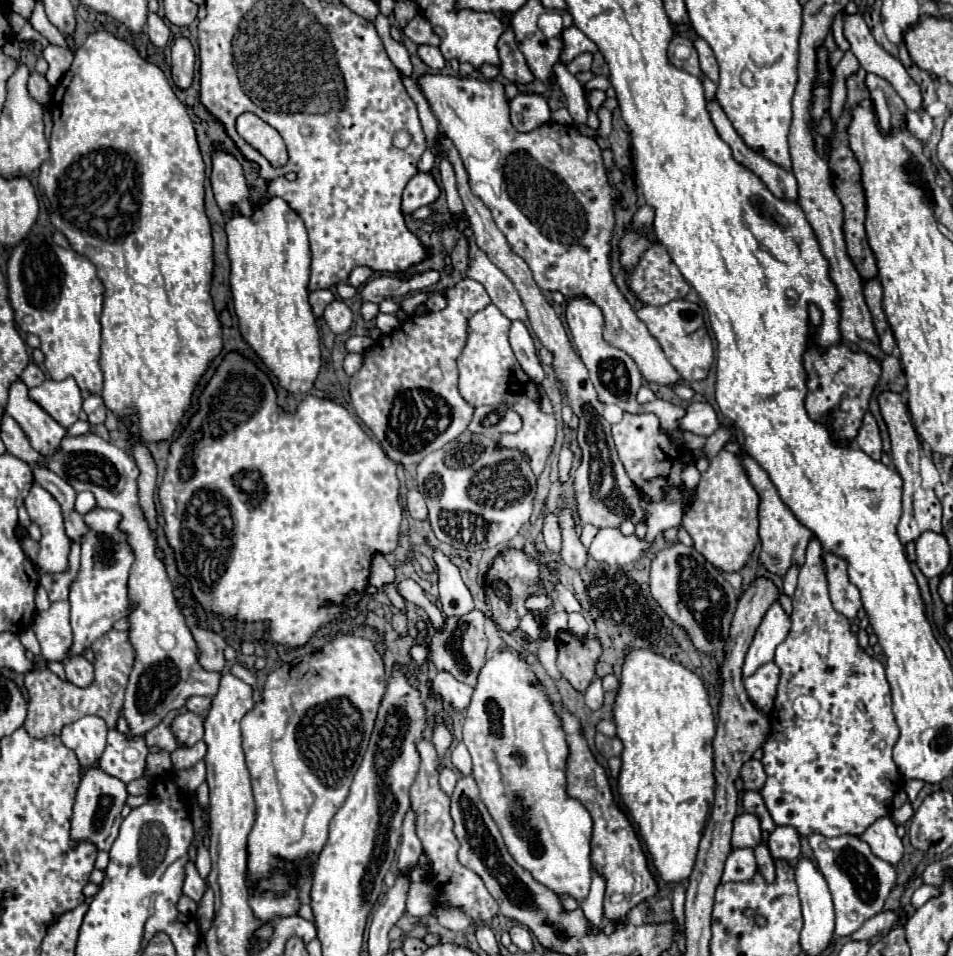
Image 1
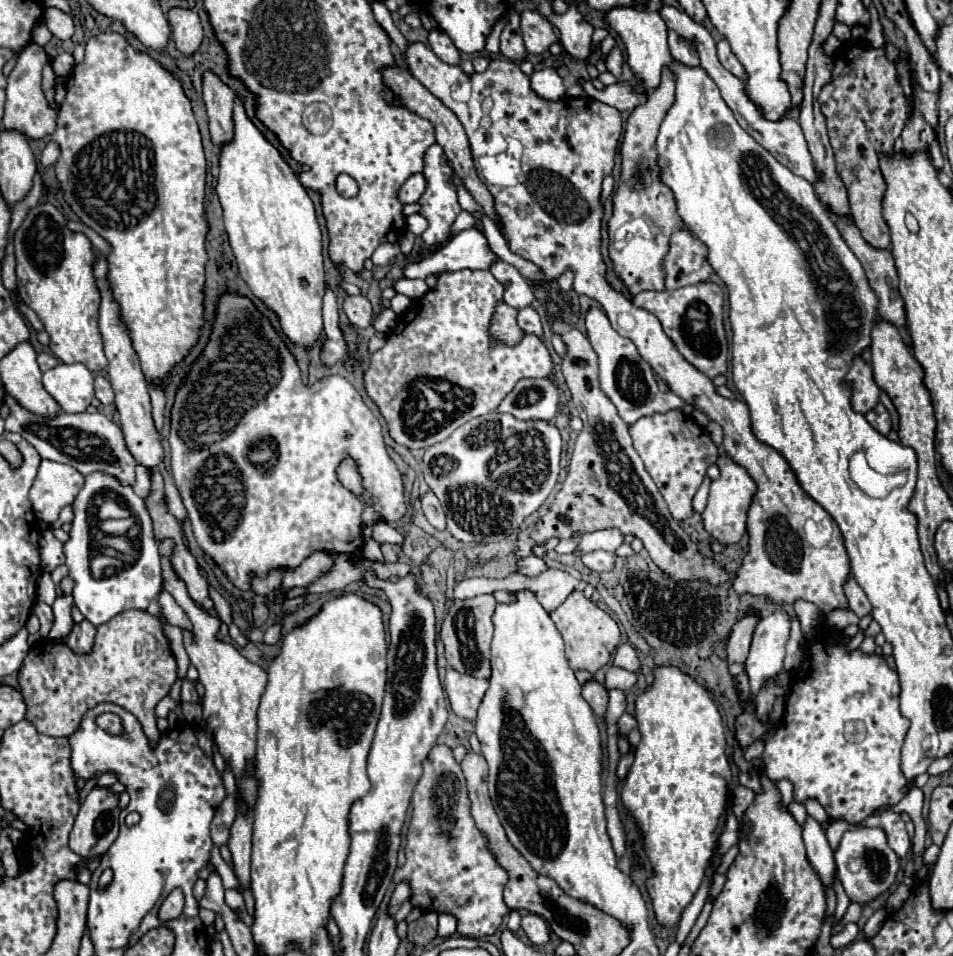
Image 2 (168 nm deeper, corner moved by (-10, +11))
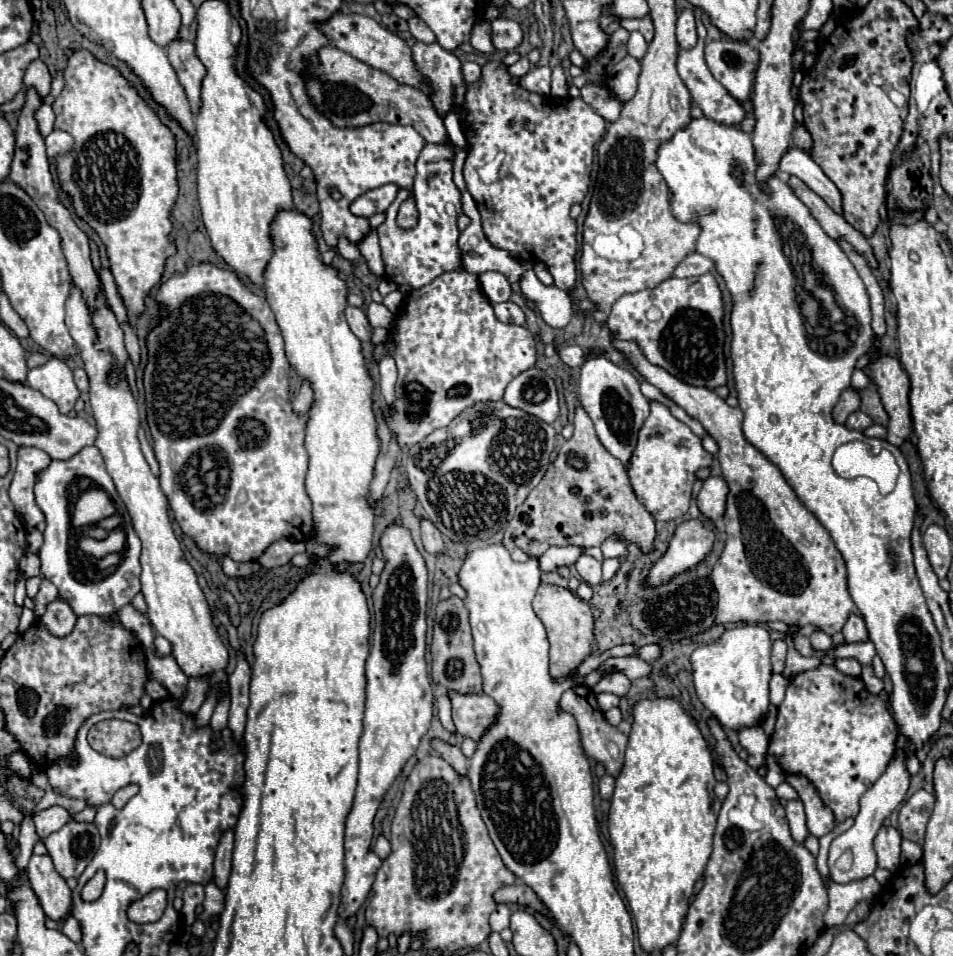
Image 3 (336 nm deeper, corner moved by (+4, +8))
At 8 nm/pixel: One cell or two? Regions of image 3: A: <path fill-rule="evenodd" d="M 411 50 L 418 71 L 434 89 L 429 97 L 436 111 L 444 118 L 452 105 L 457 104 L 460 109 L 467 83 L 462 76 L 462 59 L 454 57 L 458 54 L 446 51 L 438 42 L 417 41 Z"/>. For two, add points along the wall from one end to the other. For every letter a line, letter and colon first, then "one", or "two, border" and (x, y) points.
A: one

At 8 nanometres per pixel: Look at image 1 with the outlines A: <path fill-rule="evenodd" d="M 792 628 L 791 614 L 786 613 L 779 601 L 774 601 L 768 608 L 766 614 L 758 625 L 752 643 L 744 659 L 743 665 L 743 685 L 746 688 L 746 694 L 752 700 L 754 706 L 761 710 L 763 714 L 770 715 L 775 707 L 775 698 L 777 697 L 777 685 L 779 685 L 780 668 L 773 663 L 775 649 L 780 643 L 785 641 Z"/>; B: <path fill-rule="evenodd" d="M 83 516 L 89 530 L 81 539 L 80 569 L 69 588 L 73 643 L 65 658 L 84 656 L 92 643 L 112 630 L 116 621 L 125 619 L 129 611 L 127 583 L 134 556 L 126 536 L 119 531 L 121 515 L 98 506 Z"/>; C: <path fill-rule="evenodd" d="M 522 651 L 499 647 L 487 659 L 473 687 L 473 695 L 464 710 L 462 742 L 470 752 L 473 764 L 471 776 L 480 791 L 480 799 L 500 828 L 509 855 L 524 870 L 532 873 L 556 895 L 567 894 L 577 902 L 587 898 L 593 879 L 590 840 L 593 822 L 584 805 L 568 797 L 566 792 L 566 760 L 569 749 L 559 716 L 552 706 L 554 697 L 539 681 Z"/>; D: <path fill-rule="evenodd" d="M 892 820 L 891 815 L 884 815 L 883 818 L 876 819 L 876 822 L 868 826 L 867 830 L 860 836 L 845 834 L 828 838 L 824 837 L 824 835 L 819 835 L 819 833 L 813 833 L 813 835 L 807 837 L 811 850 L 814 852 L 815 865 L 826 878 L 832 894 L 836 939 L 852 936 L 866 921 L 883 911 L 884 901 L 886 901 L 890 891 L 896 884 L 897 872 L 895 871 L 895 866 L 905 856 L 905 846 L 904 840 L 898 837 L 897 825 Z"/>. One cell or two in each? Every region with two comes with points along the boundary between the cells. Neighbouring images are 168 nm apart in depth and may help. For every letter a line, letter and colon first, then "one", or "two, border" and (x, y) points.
A: two, border (772, 662), (762, 664), (751, 674), (743, 677)
B: one
C: one
D: two, border (859, 838), (867, 844), (874, 854), (894, 866)

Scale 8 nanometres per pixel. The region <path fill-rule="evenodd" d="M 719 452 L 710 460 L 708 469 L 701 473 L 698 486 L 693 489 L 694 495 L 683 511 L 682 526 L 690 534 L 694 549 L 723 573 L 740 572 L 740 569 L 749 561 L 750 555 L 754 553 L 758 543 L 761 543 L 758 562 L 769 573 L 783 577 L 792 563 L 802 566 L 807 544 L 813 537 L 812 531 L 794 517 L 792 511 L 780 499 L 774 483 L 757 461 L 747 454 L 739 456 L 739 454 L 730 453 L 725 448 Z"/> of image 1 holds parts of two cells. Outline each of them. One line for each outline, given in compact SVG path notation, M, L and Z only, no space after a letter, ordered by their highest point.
M725 448L719 452L710 460L708 469L701 473L698 486L693 489L694 495L683 511L682 526L690 534L694 549L701 553L708 563L712 563L723 573L735 573L740 572L740 569L749 561L750 555L754 553L758 543L761 543L760 534L758 534L760 497L750 483L746 469L742 465L741 456L730 453Z
M747 454L741 455L741 458L742 465L744 465L744 469L746 469L750 483L752 483L760 497L758 511L760 526L758 534L760 534L761 550L758 562L761 566L765 567L769 573L775 573L783 577L784 574L786 574L786 570L792 566L792 563L796 563L798 566L804 564L807 544L810 538L813 537L813 533L794 517L792 511L790 511L782 499L780 499L778 490L774 483L772 483L770 477L768 477L768 474L762 469L762 466Z

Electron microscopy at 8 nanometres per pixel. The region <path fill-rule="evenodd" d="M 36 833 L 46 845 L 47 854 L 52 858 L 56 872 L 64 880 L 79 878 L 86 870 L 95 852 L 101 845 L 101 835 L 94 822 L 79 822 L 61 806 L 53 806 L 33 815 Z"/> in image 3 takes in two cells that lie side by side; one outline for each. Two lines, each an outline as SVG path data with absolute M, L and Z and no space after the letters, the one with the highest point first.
M61 806L44 809L39 813L34 813L32 816L36 833L41 837L41 840L46 839L51 833L62 829L72 818L69 812Z
M71 818L62 829L51 833L46 839L43 839L46 845L47 854L52 858L56 872L64 880L79 878L80 874L86 870L95 852L98 852L101 845L101 835L94 822L79 822Z

